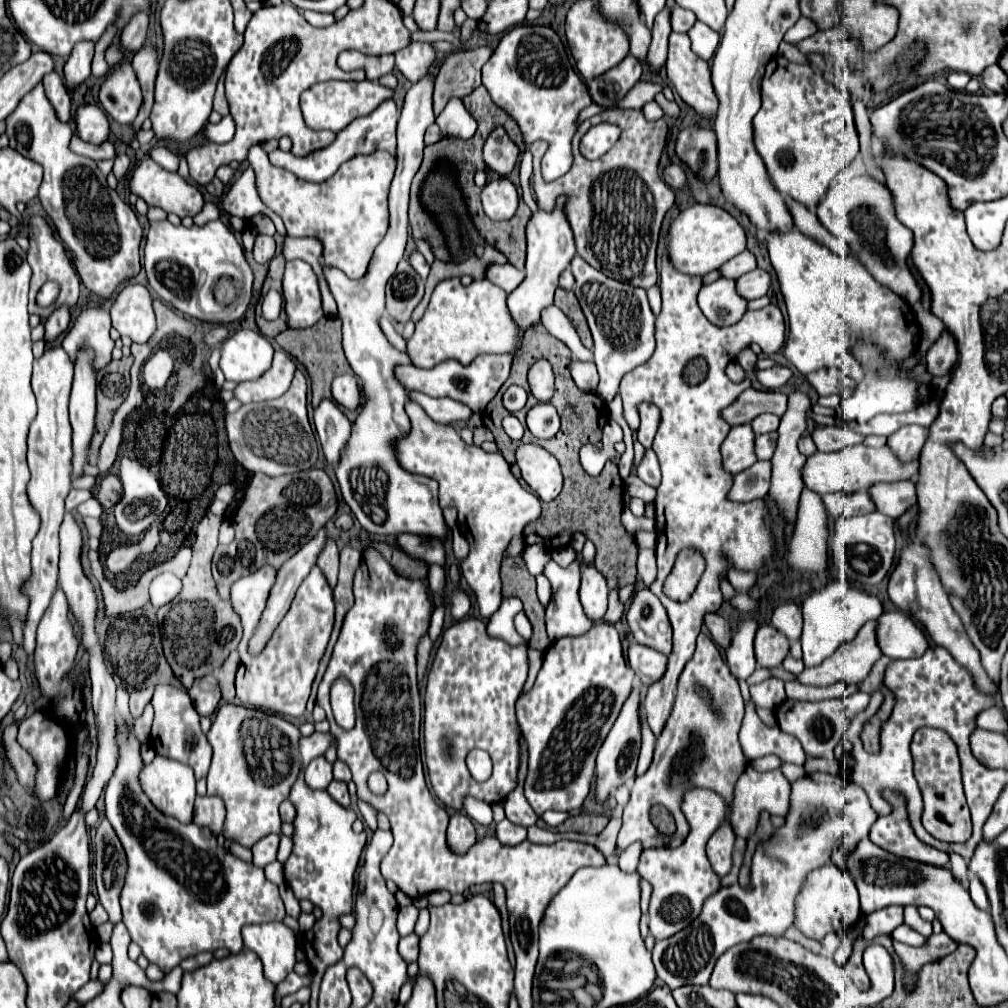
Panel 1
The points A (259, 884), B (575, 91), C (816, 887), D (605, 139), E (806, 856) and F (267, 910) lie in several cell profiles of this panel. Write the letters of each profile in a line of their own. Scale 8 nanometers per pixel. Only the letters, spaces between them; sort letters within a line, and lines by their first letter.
A F
B
C
D
E

